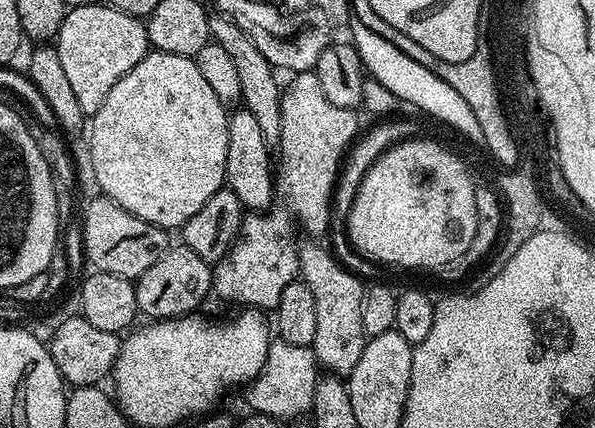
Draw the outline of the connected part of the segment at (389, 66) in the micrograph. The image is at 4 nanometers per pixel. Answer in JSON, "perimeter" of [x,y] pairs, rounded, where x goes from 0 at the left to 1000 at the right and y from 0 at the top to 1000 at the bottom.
{"perimeter":[[[598,40],[590,42],[588,70],[592,72],[592,105],[603,126],[607,150],[615,159],[615,171],[639,192],[657,220],[664,220],[689,250],[701,255],[734,276],[738,283],[775,308],[802,346],[815,341],[812,304],[800,283],[798,262],[792,257],[785,238],[751,192],[724,173],[714,154],[692,143],[674,117],[659,107],[647,89],[639,89],[630,72],[622,70]]]}

